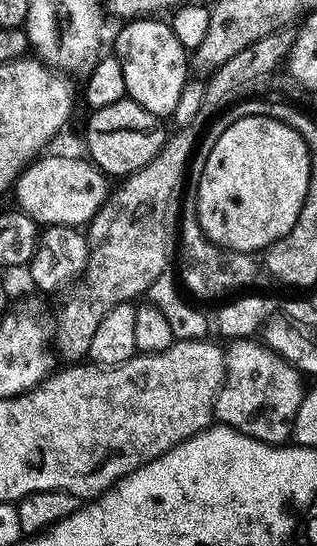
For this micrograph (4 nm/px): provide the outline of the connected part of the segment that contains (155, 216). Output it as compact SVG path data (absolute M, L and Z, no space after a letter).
M284 33L267 35L262 41L254 41L242 49L242 53L234 53L230 61L220 64L211 72L208 84L199 92L200 104L197 112L189 124L184 127L177 126L172 135L169 134L164 141L164 148L142 169L133 172L123 180L120 188L113 190L100 206L100 211L86 227L88 240L88 262L84 266L80 284L69 293L56 315L56 335L54 331L54 351L57 356L68 359L64 361L80 361L85 358L94 341L94 333L98 333L98 325L102 325L102 317L114 309L119 303L132 303L136 298L143 296L154 285L158 275L169 270L168 264L168 230L173 230L178 216L182 210L182 196L185 194L184 174L190 171L190 160L198 144L198 136L202 128L213 117L220 115L225 108L232 106L244 94L243 91L255 79L268 75L276 66L283 64L290 50L289 36Z

